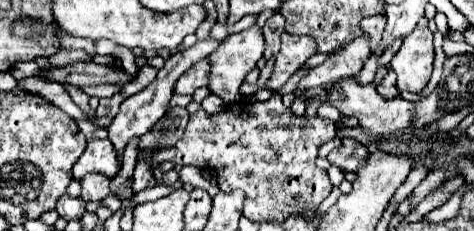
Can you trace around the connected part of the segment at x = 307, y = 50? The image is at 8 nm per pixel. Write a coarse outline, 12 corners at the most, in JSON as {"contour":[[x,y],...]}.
{"contour":[[281,35],[267,89],[279,89],[315,55],[307,35]]}

